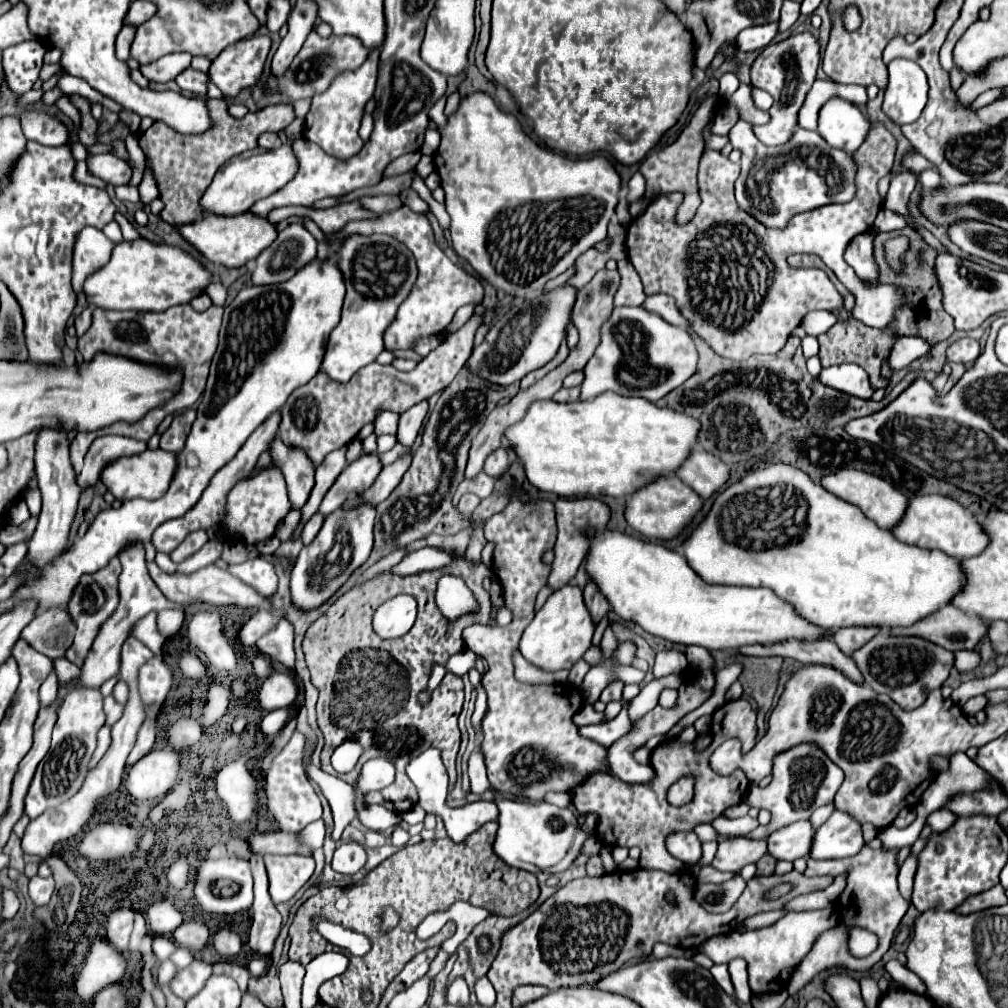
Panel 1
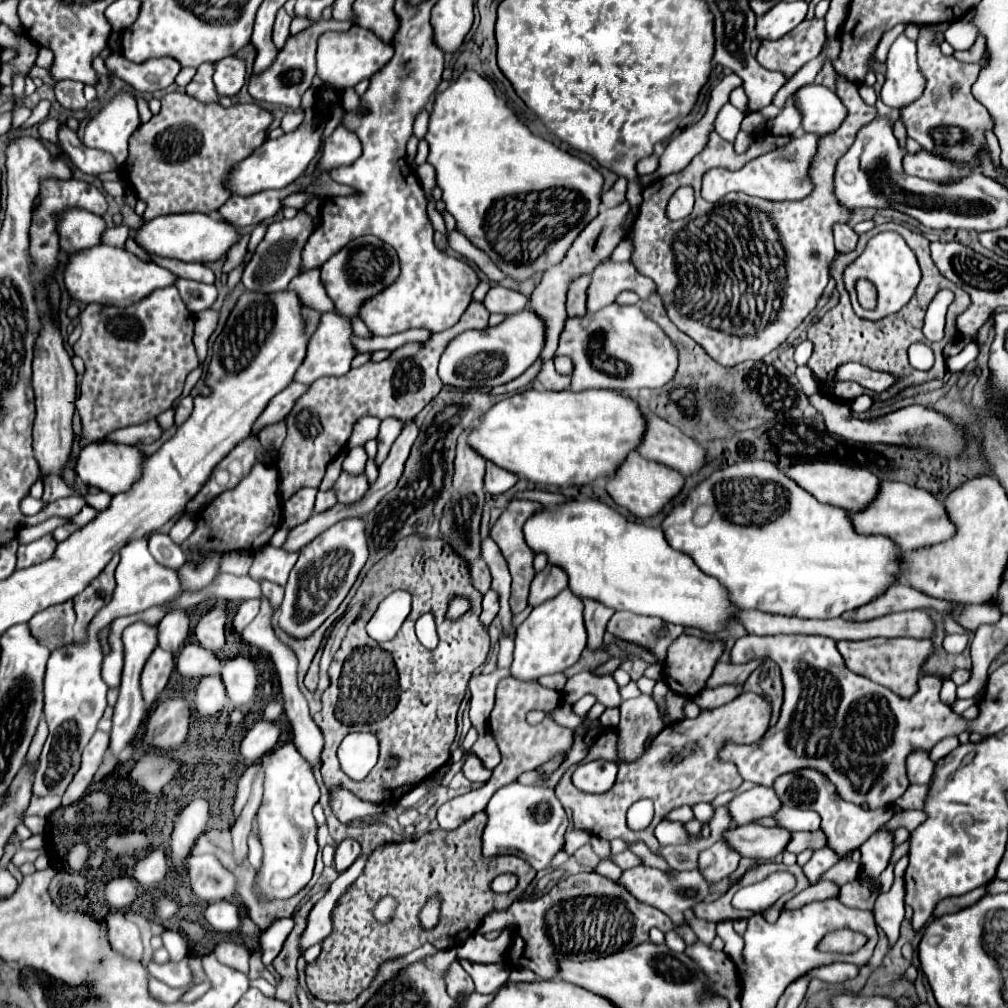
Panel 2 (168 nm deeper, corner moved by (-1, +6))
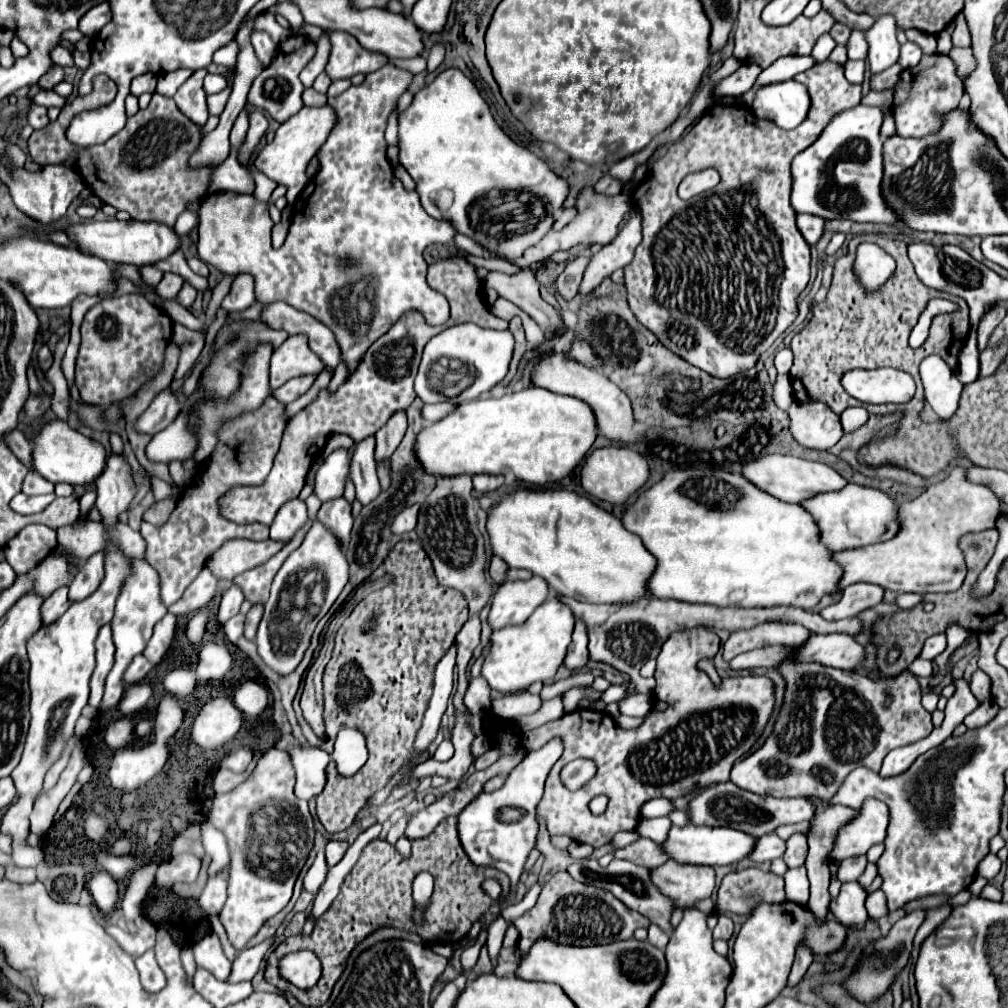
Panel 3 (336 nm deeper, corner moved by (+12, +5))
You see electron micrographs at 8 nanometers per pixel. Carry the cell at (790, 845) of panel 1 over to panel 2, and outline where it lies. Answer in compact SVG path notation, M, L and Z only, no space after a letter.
M750 823L742 827L728 827L722 833L722 839L736 853L740 853L740 857L774 859L786 849L790 833L782 827L764 827Z

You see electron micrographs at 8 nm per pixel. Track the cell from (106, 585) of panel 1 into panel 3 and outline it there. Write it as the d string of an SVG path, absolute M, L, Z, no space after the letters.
M95 552L89 560L83 562L81 570L69 584L69 600L71 602L81 602L89 598L101 584L103 580L103 552Z

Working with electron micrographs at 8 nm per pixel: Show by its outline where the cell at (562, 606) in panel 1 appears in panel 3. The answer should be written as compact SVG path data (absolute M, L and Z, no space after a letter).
M549 596L523 624L505 626L491 634L491 652L483 662L483 676L489 686L499 692L525 690L533 682L547 682L555 676L557 668L565 660L567 646L571 644L575 616L559 596Z

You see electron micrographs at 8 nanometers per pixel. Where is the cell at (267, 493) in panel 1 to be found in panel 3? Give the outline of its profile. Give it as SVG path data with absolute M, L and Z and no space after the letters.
M269 396L257 412L249 412L231 420L223 426L219 448L209 456L209 464L205 472L197 476L197 480L185 490L183 498L177 502L171 518L163 526L153 526L149 522L141 524L141 536L147 542L147 562L159 572L161 576L161 600L163 604L175 604L185 588L197 578L203 568L203 562L225 544L225 540L265 540L269 538L269 528L265 524L237 524L221 516L219 500L237 486L259 486L271 466L273 458L279 450L281 434L285 430L283 418L285 406Z

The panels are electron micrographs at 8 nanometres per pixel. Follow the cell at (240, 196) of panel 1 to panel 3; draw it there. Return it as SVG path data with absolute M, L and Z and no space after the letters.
M323 106L323 108L301 108L295 116L291 116L287 122L283 122L277 128L277 134L273 138L273 142L265 144L257 158L255 158L255 168L259 172L263 172L267 178L271 178L277 184L283 184L287 188L291 188L291 204L297 200L297 196L301 194L301 190L307 186L307 176L305 176L305 168L309 164L309 160L317 154L317 150L325 144L331 128L335 124L335 114L333 108Z

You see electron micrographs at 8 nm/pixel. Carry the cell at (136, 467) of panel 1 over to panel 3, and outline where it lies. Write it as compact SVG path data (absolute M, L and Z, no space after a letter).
M49 422L45 424L37 438L35 438L35 446L33 446L33 468L37 474L41 474L45 480L57 484L57 482L67 482L67 484L93 484L97 480L97 476L101 476L101 472L105 470L105 448L71 430L65 422Z

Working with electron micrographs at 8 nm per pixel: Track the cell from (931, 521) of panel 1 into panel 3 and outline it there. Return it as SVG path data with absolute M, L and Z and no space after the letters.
M847 484L839 492L819 494L811 500L801 502L801 506L819 524L823 544L835 552L891 540L899 532L899 526L901 526L897 498L885 490L879 490L879 488Z

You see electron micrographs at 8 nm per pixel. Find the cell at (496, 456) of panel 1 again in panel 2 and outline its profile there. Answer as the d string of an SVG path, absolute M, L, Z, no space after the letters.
M486 463L486 475L484 475L484 489L490 495L498 495L514 487L518 477L510 471L502 471L500 467L494 467L494 463Z

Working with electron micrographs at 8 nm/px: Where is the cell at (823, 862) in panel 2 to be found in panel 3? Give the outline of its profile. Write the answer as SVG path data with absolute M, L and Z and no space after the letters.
M805 866L787 870L787 874L785 874L785 892L787 892L789 902L797 902L801 906L807 904L807 900L809 900L809 880L807 880Z

